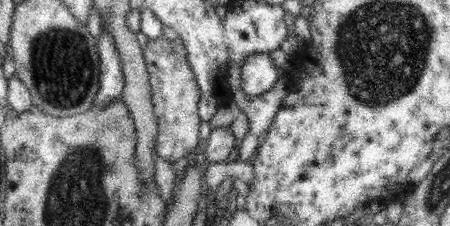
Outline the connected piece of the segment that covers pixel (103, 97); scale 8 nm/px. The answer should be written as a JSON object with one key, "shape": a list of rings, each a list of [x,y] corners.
{"shape":[[[102,29],[103,33],[98,35],[98,56],[100,59],[100,76],[99,76],[99,91],[96,95],[96,101],[92,106],[107,105],[110,101],[121,100],[124,90],[124,73],[115,47],[112,35],[107,29]]]}

